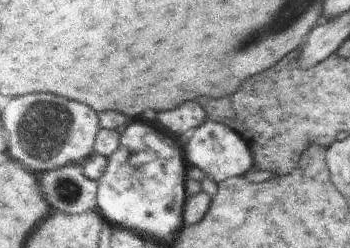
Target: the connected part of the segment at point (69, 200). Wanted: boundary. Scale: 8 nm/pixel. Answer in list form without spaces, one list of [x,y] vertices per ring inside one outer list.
[[[80,164],[41,173],[37,180],[52,211],[81,214],[97,210],[98,184],[83,174]]]

